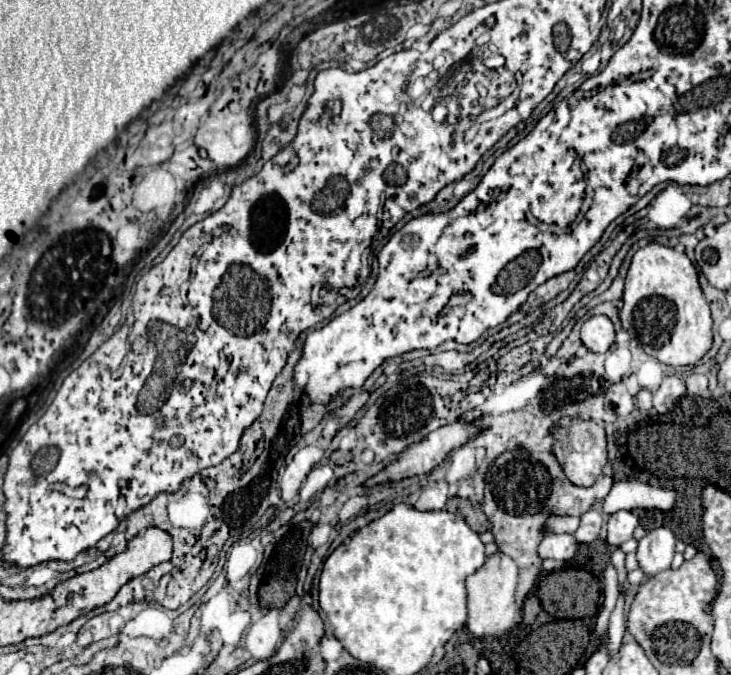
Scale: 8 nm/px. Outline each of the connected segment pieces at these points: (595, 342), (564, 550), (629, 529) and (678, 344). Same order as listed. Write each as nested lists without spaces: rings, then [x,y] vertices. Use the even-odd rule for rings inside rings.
[[[591,316],[581,326],[581,342],[597,354],[605,354],[615,340],[613,322],[607,316]]]
[[[549,534],[541,540],[537,552],[541,558],[569,562],[577,552],[577,540],[571,534]]]
[[[621,510],[621,512],[611,514],[611,518],[607,522],[607,530],[609,530],[607,544],[621,546],[623,542],[627,542],[633,536],[633,530],[635,530],[637,524],[639,524],[639,520],[637,520],[637,516],[633,512]]]
[[[649,242],[647,246],[639,248],[631,260],[627,278],[625,278],[625,294],[623,294],[623,308],[619,310],[621,326],[641,342],[643,350],[663,364],[669,366],[693,366],[697,364],[713,344],[713,320],[709,312],[709,304],[701,292],[699,276],[691,260],[683,250],[665,248],[656,242]]]

